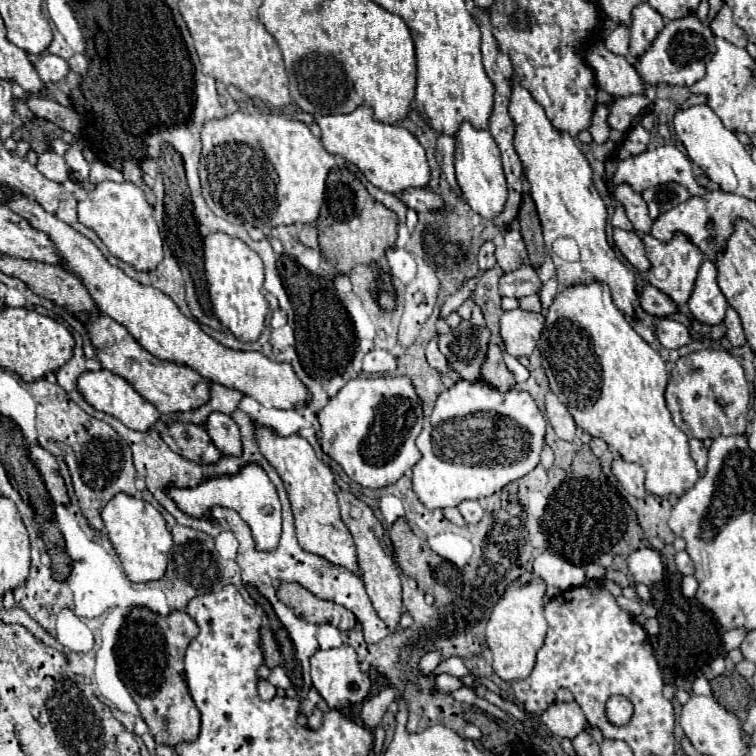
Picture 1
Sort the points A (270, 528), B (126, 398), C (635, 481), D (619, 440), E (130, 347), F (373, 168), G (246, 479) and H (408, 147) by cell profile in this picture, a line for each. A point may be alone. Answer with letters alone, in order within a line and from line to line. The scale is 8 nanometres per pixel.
A G
B
C
D
E
F H

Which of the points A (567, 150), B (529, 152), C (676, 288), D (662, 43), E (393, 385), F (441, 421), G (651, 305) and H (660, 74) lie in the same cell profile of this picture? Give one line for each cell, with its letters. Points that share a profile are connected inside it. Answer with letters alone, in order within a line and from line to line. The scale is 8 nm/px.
A B
C
D H
E
F
G

